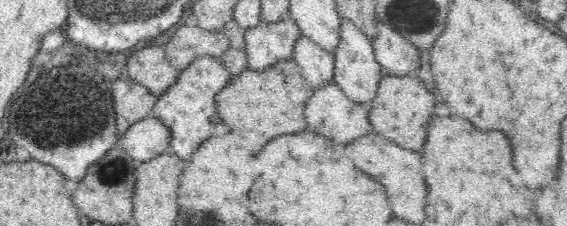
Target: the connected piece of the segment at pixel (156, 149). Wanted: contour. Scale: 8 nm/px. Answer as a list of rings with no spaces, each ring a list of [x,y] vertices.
[[[149,115],[119,133],[116,143],[132,160],[146,162],[169,147],[169,138],[169,129]]]

